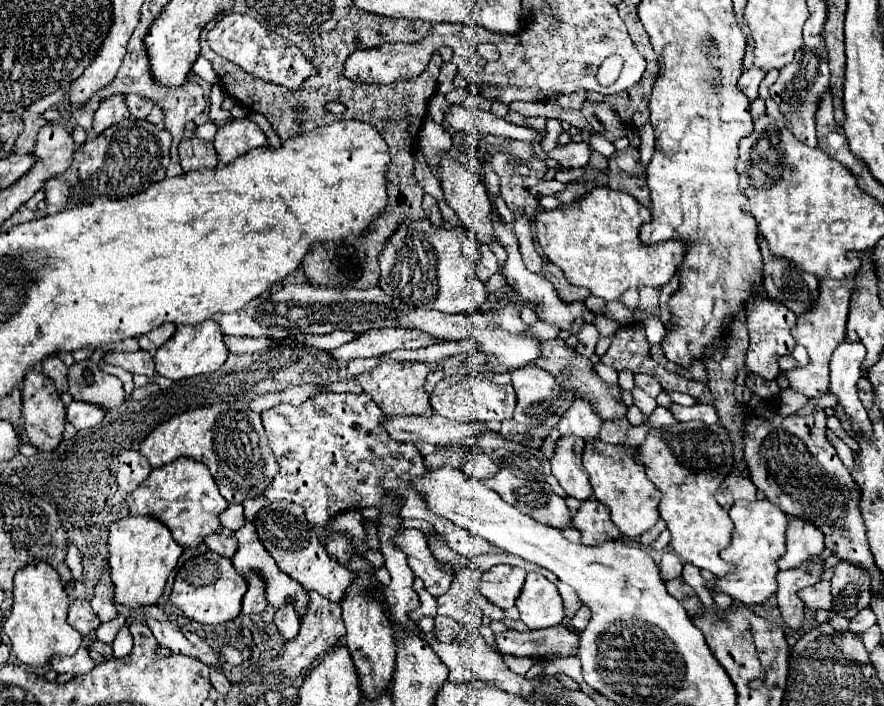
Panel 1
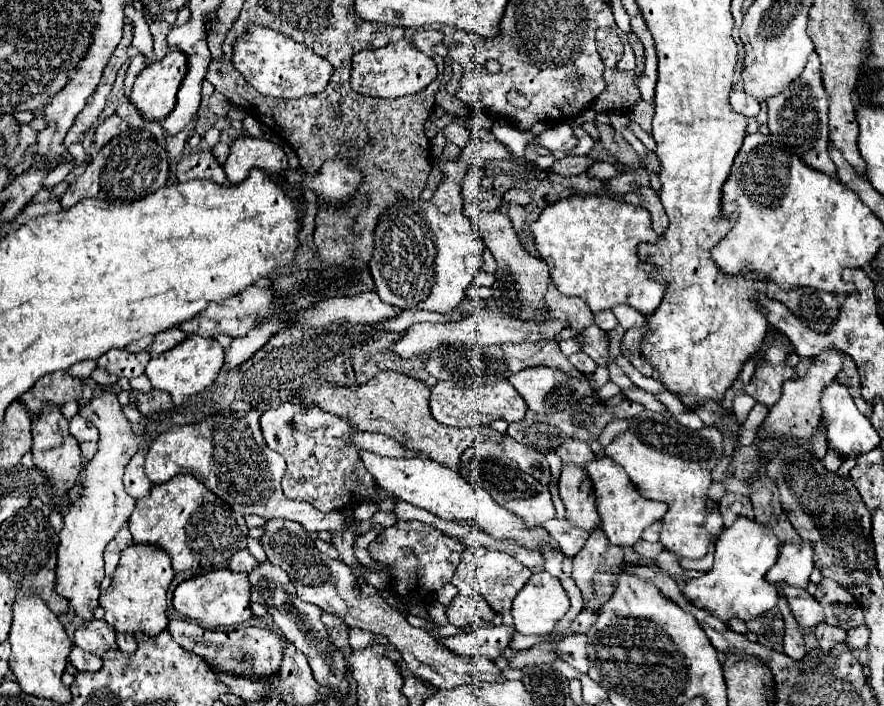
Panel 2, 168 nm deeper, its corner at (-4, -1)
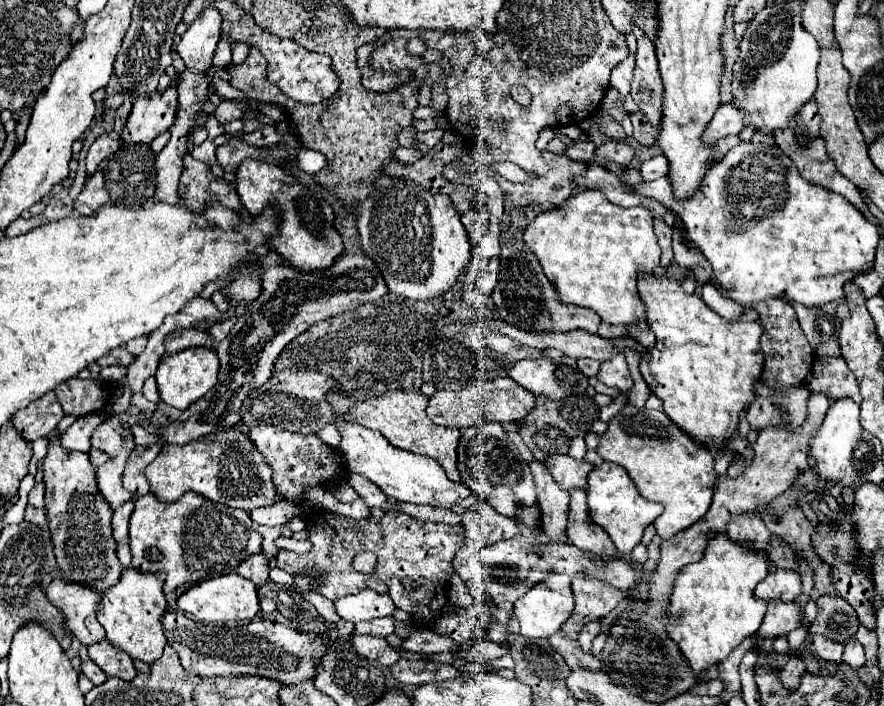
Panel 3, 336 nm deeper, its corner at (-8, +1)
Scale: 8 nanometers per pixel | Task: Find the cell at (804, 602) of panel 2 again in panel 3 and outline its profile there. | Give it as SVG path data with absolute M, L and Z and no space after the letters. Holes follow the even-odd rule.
M770 601L764 621L758 629L758 635L764 639L786 637L796 627L800 627L800 609L796 607L796 603Z

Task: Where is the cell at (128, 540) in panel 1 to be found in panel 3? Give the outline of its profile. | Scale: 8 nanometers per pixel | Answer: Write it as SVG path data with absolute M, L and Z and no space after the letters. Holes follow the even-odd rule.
M124 569L120 581L110 587L96 609L100 625L106 629L106 639L112 645L118 645L124 653L128 653L132 659L140 659L144 663L154 663L166 645L166 637L160 625L160 617L166 609L166 597L164 597L164 575L150 575L140 573L132 569Z

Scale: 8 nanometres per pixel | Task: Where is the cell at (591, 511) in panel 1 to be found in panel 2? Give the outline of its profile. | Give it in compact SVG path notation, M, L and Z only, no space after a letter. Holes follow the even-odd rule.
M600 525L590 533L586 545L582 547L582 551L574 557L574 567L572 567L572 579L578 585L578 589L582 591L584 597L584 607L592 609L592 611L600 611L602 605L608 601L608 597L614 591L616 585L616 573L620 569L624 561L624 551L620 545L612 545L608 541L608 537L604 537L604 531L600 529Z

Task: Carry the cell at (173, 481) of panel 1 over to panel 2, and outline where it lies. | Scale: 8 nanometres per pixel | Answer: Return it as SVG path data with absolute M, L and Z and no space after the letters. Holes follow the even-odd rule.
M176 475L164 485L154 485L148 497L136 501L130 519L130 533L136 543L152 543L172 557L176 571L208 571L226 567L228 557L246 547L248 527L240 513L220 507L220 499L192 475Z

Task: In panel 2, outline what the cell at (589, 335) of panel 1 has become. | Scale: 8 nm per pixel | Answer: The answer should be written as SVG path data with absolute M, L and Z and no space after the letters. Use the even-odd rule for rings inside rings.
M576 353L576 355L570 355L568 357L570 359L570 363L578 369L578 371L582 371L582 373L586 373L586 375L592 375L594 373L594 369L596 369L596 363L586 355L586 353Z

